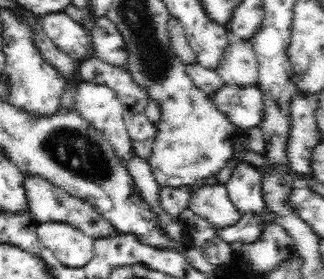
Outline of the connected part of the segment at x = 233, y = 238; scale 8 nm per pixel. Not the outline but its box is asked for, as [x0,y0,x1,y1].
[216,212,277,245]

